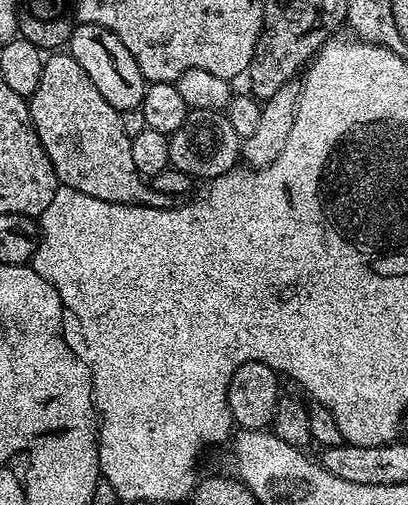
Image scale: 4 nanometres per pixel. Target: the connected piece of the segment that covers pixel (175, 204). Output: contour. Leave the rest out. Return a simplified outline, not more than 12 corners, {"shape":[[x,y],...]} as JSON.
{"shape":[[70,53],[44,58],[31,124],[85,197],[184,208],[135,172],[131,138]]}

